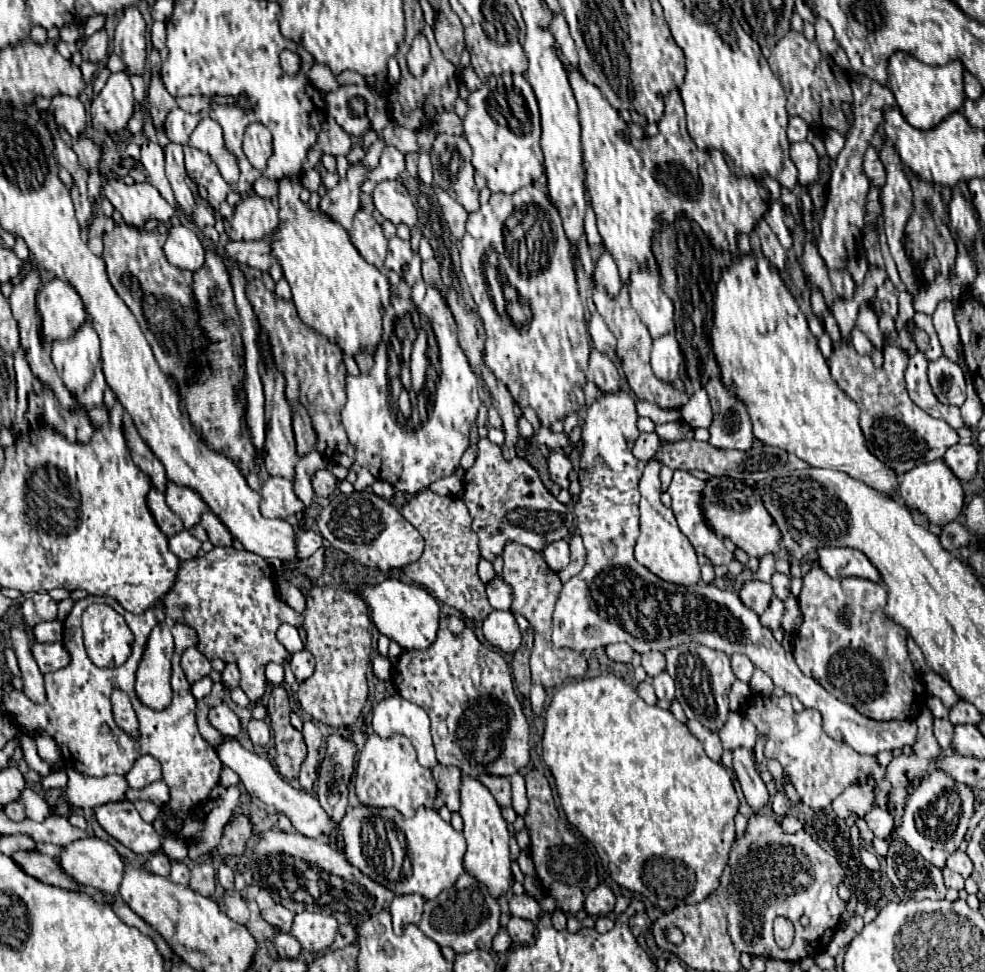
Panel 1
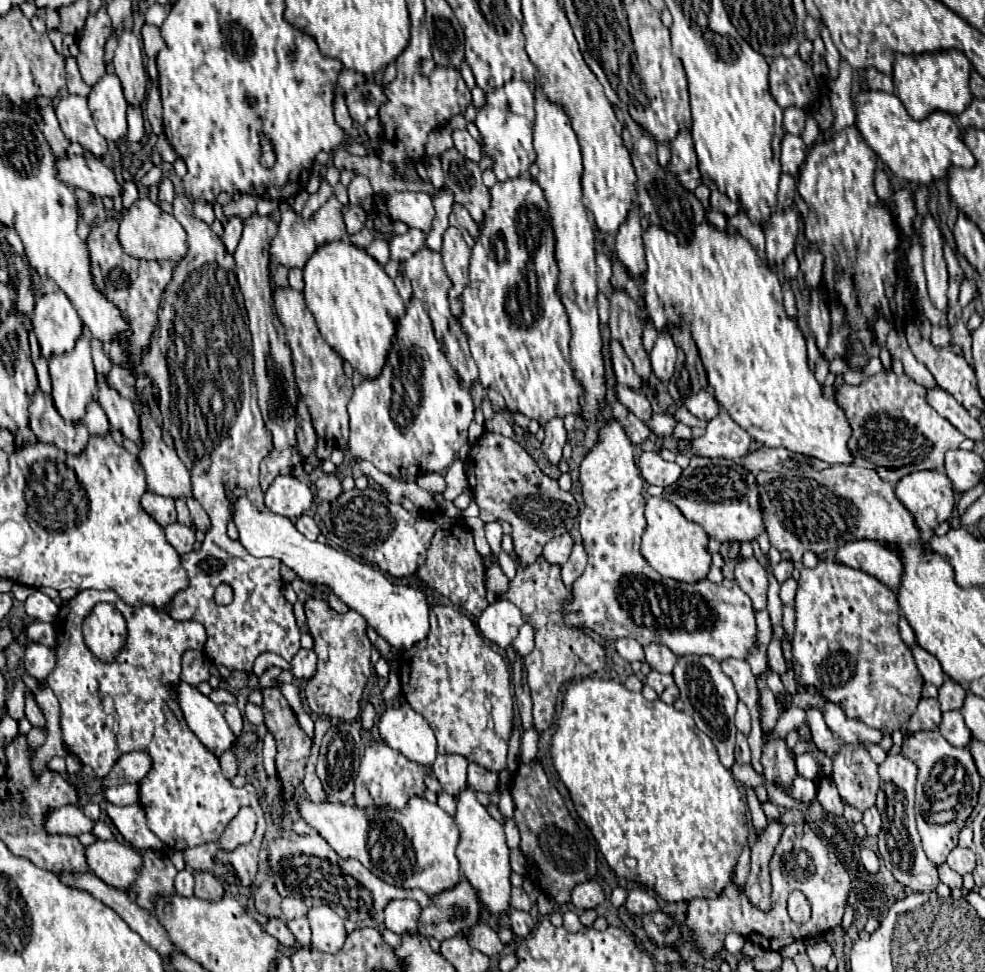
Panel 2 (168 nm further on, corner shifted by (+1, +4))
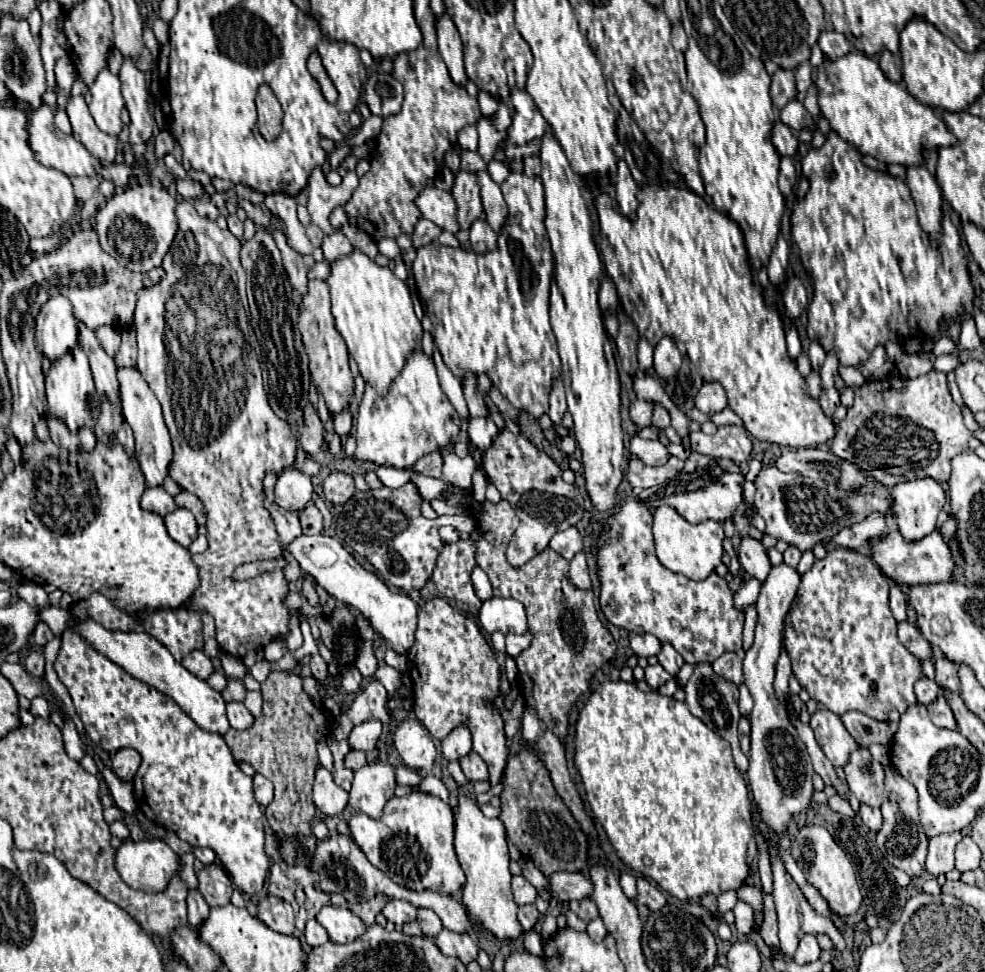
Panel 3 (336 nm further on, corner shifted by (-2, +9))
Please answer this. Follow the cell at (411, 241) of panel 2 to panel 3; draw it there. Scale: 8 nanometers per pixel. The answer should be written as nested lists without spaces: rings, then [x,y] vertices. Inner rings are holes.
[[[419,220],[417,226],[415,226],[415,232],[413,232],[413,246],[415,248],[421,248],[421,246],[427,246],[431,242],[435,242],[439,238],[443,230],[439,226],[435,226],[431,220]]]

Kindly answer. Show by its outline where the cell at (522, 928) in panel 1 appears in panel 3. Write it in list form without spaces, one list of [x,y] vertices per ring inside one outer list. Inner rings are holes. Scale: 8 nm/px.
[[[525,904],[525,906],[519,906],[519,922],[523,926],[525,932],[533,930],[535,922],[539,918],[539,910],[535,908],[535,904]]]

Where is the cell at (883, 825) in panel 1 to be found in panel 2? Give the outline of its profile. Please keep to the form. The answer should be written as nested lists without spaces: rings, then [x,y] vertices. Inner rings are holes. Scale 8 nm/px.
[[[872,807],[872,809],[864,811],[864,819],[862,819],[862,823],[864,823],[864,827],[866,827],[868,835],[878,835],[878,833],[880,833],[880,825],[882,825],[878,809],[876,809],[876,807]]]

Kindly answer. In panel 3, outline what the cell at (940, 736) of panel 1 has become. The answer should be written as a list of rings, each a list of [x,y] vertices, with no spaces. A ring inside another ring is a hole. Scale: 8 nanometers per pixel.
[[[919,678],[915,682],[915,696],[921,704],[931,704],[931,700],[935,700],[939,696],[939,686],[935,680],[929,680],[929,678]]]

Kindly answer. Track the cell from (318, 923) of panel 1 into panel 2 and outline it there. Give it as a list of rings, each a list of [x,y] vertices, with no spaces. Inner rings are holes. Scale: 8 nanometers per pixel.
[[[326,905],[312,907],[308,911],[308,921],[312,929],[312,947],[324,953],[338,953],[346,939],[344,921]]]

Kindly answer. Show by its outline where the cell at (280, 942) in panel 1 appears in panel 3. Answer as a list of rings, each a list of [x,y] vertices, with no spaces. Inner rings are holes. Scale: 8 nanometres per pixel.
[[[267,894],[265,898],[261,898],[257,902],[257,910],[259,910],[259,918],[275,932],[281,934],[293,934],[295,930],[295,916],[293,916],[293,908],[289,902]]]

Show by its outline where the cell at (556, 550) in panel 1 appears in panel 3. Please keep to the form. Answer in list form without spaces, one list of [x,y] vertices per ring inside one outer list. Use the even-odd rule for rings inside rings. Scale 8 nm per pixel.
[[[575,526],[563,530],[563,532],[557,532],[551,542],[549,542],[549,548],[553,548],[557,554],[561,554],[565,560],[571,560],[577,552],[583,550],[583,540],[581,540],[581,534],[577,532]]]

